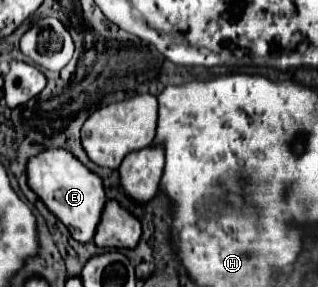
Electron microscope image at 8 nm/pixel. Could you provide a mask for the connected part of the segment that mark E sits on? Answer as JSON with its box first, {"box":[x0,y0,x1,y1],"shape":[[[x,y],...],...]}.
{"box":[27,148,107,244],"shape":[[[49,148],[33,156],[27,164],[27,176],[33,192],[69,228],[71,236],[81,244],[91,242],[95,236],[97,224],[101,220],[103,206],[107,202],[101,178],[93,174],[89,168],[85,168],[71,152],[63,148]]]}

